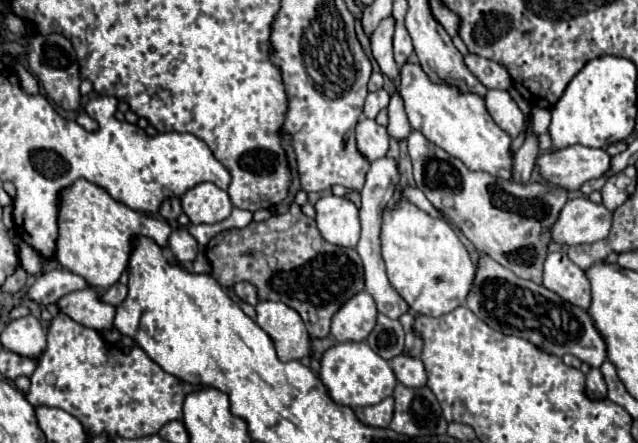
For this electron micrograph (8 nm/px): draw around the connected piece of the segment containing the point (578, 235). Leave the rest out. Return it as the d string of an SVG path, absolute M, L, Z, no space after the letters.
M586 197L570 199L560 219L552 227L552 241L558 245L582 245L596 243L608 237L612 225L612 213L604 205L596 205Z

